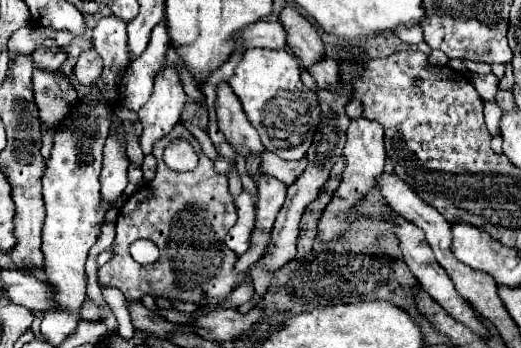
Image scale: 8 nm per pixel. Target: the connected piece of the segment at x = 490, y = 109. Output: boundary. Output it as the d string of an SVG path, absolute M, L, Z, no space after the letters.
M494 101L484 103L484 115L486 115L486 127L492 135L500 135L500 119L502 119L502 109Z

